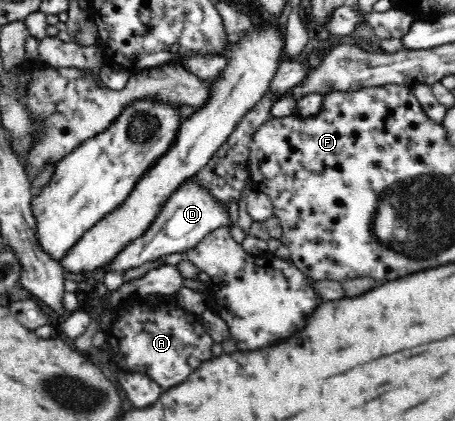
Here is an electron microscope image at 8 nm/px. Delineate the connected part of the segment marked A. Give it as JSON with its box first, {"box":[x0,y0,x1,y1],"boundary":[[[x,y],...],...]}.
{"box":[103,303,214,389],"boundary":[[[163,303],[157,309],[135,305],[131,311],[119,311],[119,317],[111,321],[109,329],[103,333],[111,351],[111,360],[118,368],[149,375],[151,379],[157,379],[155,383],[163,389],[181,383],[201,363],[214,357],[211,350],[214,340],[207,334],[201,319],[171,303]]]}

